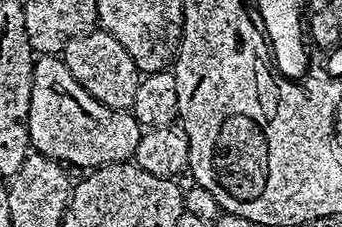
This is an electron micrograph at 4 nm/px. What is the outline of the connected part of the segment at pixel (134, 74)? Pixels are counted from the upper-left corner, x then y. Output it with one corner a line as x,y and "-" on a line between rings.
94,28
67,42
64,61
68,72
72,72
76,81
96,100
100,100
100,104
113,110
124,111
133,107
140,71
136,68
132,56
124,52
120,40
116,40
105,30

